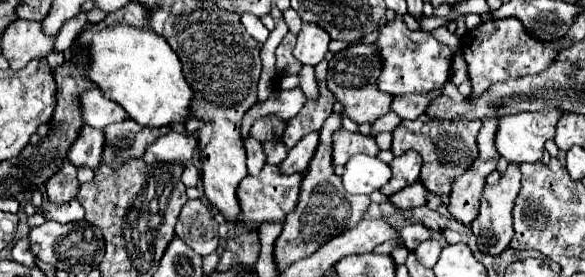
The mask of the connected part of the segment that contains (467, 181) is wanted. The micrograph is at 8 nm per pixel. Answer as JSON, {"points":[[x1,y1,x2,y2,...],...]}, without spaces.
{"points":[[497,117,483,119,483,127,477,133,477,149,479,155,471,163,471,167,451,183,449,193,449,213,455,221,463,225,471,225,471,221,479,215,479,199,485,187,485,177,495,169,497,149,493,147,493,127,497,125]]}

